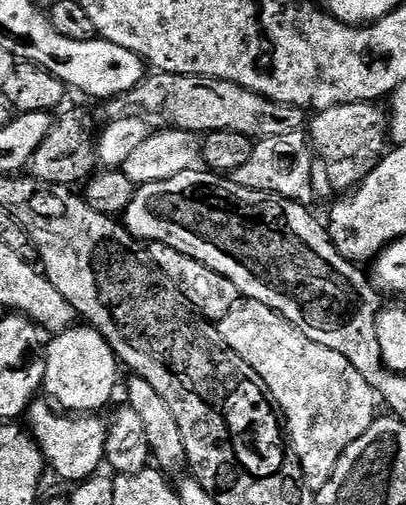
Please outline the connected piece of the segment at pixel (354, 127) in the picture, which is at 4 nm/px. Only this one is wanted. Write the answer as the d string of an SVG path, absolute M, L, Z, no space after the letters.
M374 101L345 103L318 110L309 121L309 136L318 160L327 168L327 177L335 189L354 190L378 165L389 145L389 113Z

